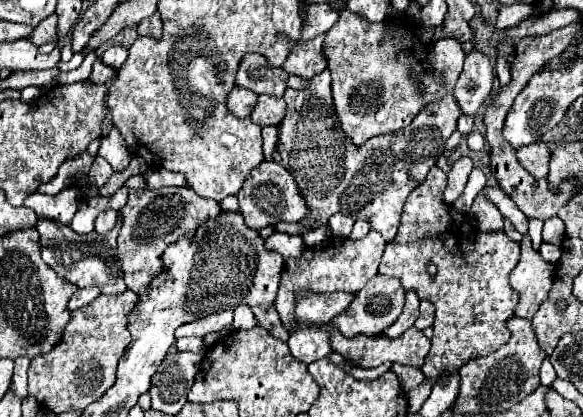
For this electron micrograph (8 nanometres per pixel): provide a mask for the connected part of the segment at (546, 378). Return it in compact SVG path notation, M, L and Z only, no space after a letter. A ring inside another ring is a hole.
M547 357L542 362L542 366L540 369L540 383L544 386L551 386L552 382L557 378L556 372Z

